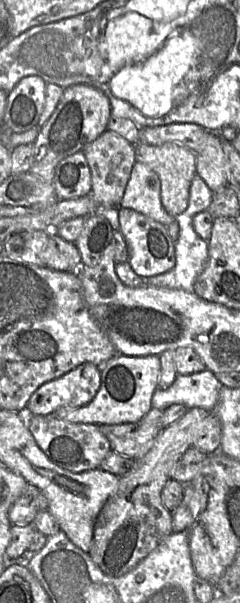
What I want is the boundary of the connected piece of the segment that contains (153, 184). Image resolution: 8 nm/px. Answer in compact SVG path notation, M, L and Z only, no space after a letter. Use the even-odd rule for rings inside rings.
M138 160L132 168L129 181L120 202L120 207L140 212L164 226L168 226L173 221L177 222L181 216L181 213L175 217L168 214L161 202L161 181L159 176L149 166Z

